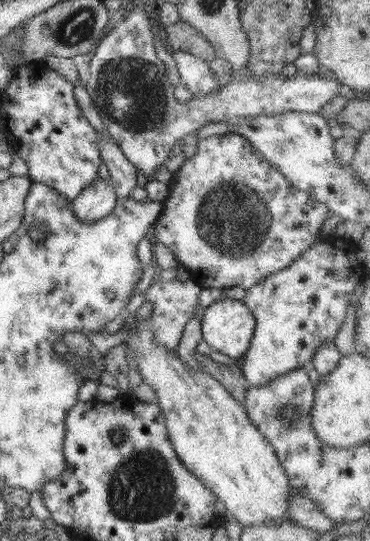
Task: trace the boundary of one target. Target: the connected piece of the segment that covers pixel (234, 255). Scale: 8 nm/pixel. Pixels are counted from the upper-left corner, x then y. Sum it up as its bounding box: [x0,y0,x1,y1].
[150,133,334,289]

